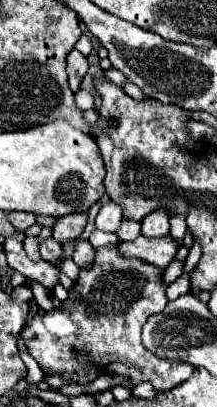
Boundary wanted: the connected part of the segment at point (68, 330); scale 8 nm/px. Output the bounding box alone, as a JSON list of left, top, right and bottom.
[22,245,194,391]

